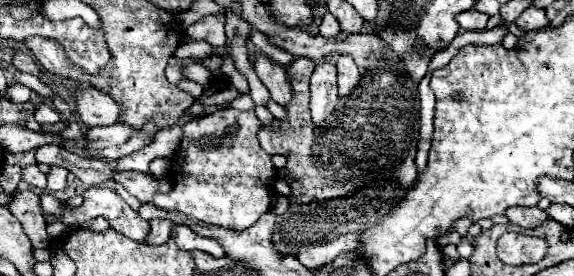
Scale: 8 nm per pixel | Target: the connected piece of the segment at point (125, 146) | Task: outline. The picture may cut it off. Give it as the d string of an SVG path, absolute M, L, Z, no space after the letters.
M114 123L108 127L92 127L86 131L86 149L92 157L122 159L152 143L156 127L148 123L144 131L136 131L126 123Z

